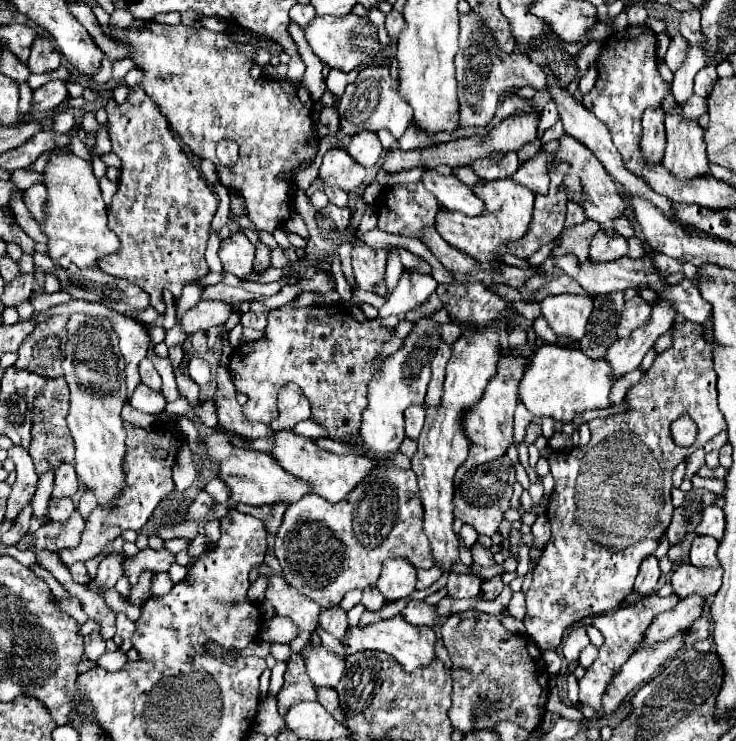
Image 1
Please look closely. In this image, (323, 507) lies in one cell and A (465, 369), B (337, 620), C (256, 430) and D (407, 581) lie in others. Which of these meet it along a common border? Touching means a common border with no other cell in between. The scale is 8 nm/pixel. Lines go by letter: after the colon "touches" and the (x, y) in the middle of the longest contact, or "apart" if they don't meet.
A: touches (423, 515)
B: touches (329, 607)
C: apart
D: touches (391, 558)

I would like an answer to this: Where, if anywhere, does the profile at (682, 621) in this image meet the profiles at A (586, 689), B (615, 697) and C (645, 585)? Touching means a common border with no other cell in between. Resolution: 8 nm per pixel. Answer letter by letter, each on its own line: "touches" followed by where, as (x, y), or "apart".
A: touches (655, 617)
B: touches (665, 639)
C: apart

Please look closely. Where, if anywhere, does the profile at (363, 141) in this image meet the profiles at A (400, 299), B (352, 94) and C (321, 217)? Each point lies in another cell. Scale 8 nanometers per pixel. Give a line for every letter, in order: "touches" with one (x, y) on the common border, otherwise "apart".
A: apart
B: touches (364, 130)
C: apart

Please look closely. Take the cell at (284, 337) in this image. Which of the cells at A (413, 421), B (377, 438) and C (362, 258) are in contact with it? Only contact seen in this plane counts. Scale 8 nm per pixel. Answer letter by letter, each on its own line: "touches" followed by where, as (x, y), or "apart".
A: apart
B: touches (366, 397)
C: apart

